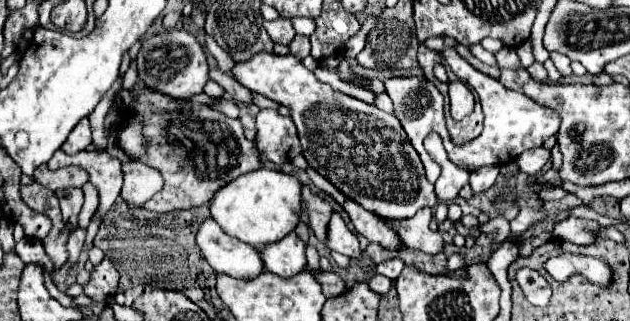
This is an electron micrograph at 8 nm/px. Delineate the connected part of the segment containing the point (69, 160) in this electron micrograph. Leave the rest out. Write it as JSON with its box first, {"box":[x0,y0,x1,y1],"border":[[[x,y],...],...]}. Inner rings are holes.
{"box":[47,149,123,217],"border":[[[61,149],[53,155],[53,159],[47,163],[51,171],[57,171],[67,165],[79,165],[87,169],[91,175],[91,183],[99,189],[99,213],[101,217],[109,211],[109,207],[115,203],[121,191],[123,175],[121,175],[121,161],[111,159],[107,153],[95,153],[95,151],[79,151],[77,155],[65,155]]]}

